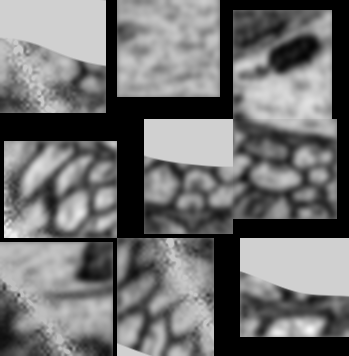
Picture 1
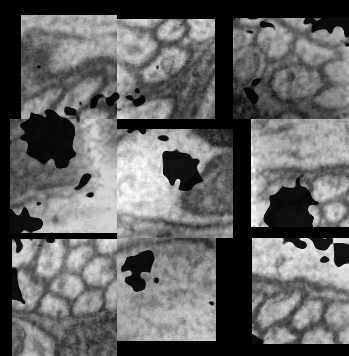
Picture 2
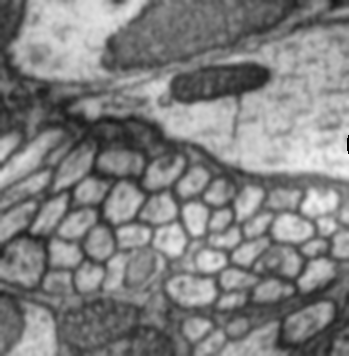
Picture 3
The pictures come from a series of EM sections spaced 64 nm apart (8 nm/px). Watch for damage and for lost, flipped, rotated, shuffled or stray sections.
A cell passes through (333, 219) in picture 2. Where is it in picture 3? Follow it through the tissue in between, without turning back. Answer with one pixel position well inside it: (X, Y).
(327, 226)

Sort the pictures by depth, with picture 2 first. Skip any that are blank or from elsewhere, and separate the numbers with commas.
2, 1, 3

